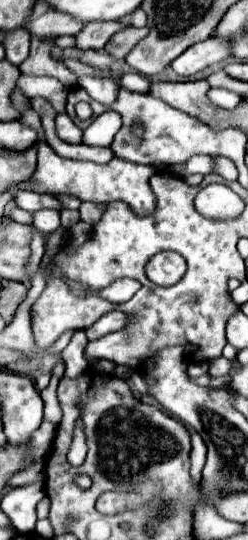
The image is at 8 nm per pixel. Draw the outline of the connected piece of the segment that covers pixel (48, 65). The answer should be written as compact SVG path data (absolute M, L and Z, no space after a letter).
M31 36L31 54L19 66L19 70L23 74L55 76L67 88L77 86L77 76L63 62L51 58L51 48L53 46L55 46L55 38L53 36L51 36L51 40L37 40L37 36Z

